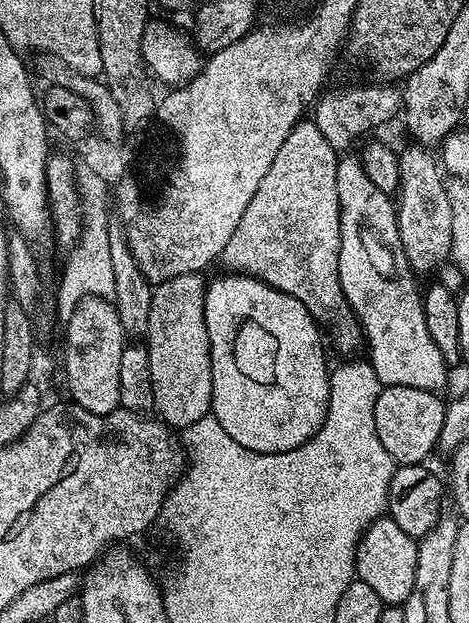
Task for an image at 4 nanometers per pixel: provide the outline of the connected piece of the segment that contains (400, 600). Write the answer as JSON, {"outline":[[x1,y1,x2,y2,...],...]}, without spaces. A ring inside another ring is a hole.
{"outline":[[388,515,375,518,366,526,361,542,357,544,353,564,356,580,367,583,385,605,404,606,415,587,417,544,415,538,407,535,407,531]]}

